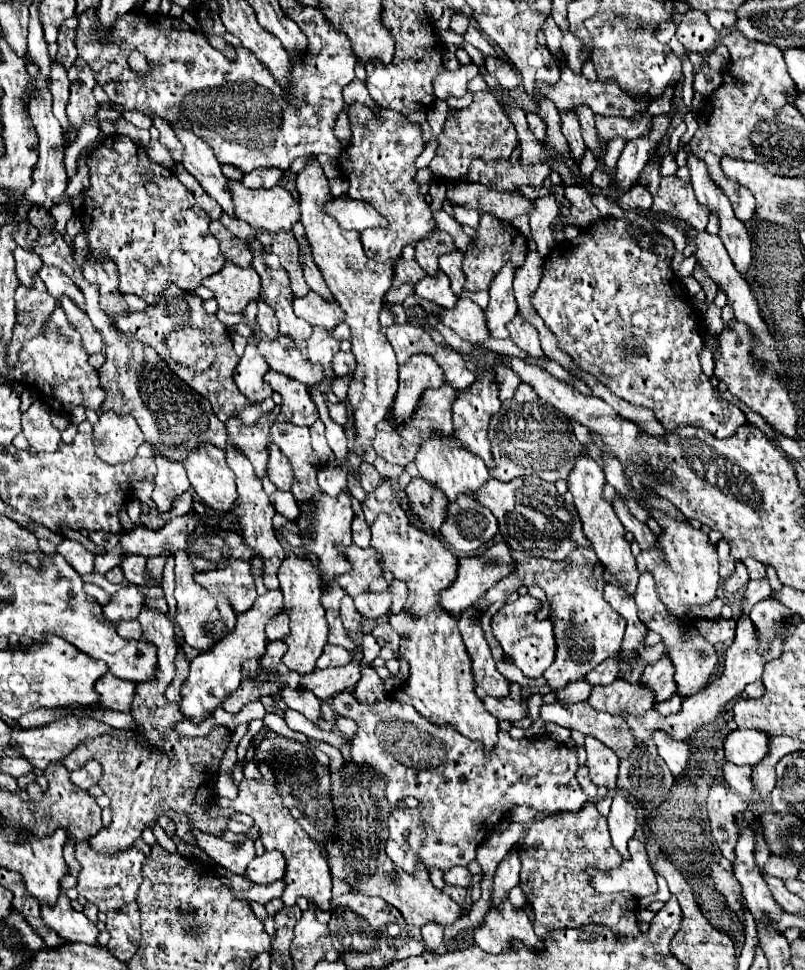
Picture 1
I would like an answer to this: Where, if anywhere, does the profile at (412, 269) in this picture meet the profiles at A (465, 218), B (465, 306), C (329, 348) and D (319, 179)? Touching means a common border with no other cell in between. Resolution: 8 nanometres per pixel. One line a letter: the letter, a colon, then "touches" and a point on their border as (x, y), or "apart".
A: apart
B: apart
C: apart
D: touches (392, 273)

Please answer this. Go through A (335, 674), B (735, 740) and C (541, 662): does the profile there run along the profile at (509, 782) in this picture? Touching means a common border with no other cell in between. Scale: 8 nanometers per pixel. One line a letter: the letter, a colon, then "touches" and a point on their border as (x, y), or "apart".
A: touches (340, 692)
B: apart
C: apart

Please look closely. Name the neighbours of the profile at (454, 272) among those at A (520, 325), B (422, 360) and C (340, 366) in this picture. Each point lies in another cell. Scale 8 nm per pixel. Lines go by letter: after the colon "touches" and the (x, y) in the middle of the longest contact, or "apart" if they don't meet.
A: apart
B: apart
C: apart

